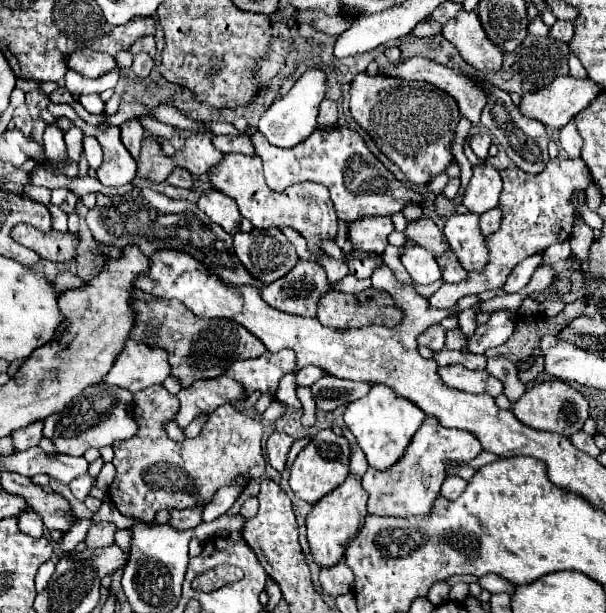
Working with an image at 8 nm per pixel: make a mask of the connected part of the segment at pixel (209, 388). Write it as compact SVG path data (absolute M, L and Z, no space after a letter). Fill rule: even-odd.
M219 376L217 380L201 380L177 394L179 398L179 412L175 414L175 424L185 428L193 418L201 414L211 414L215 408L231 402L237 404L245 400L245 388L229 378L229 376Z

